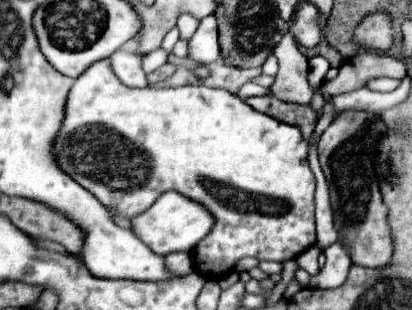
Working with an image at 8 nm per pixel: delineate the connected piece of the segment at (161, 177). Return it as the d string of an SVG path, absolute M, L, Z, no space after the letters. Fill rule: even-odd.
M99 60L93 62L71 86L65 102L65 118L61 132L57 132L57 138L53 142L53 156L57 158L57 164L65 174L69 174L77 184L81 184L85 190L89 190L99 202L103 202L107 208L117 210L121 216L137 216L143 214L155 200L157 194L163 194L167 190L177 190L185 194L191 200L205 202L205 206L211 210L211 214L217 218L217 226L195 246L195 264L197 270L203 272L207 278L221 278L229 270L233 270L235 262L245 256L255 256L257 260L275 260L283 262L289 258L299 256L307 248L315 244L315 176L309 168L309 142L303 138L301 130L297 126L289 126L285 122L279 122L275 118L269 118L257 110L253 110L247 102L237 98L235 94L219 88L207 88L207 86L179 86L179 88L155 88L149 86L145 90L139 88L129 88L119 78L113 74L109 60Z

